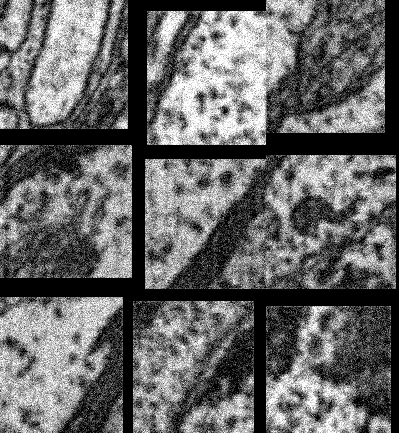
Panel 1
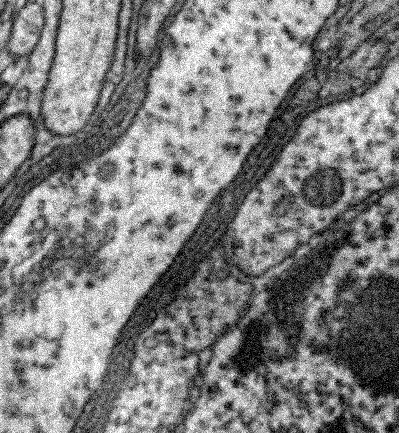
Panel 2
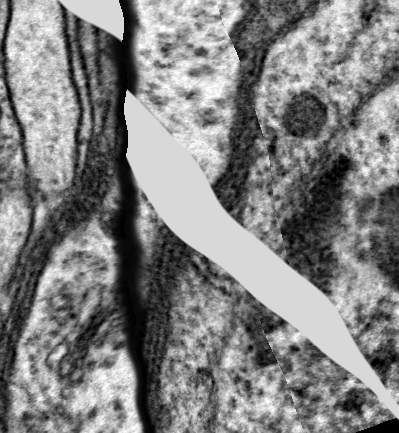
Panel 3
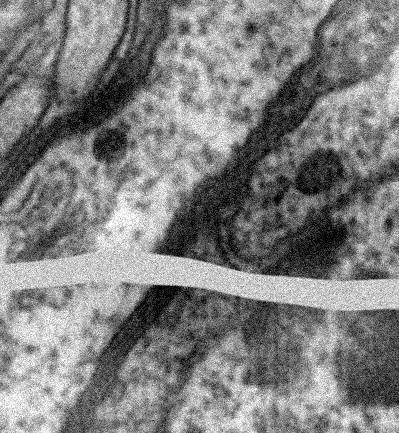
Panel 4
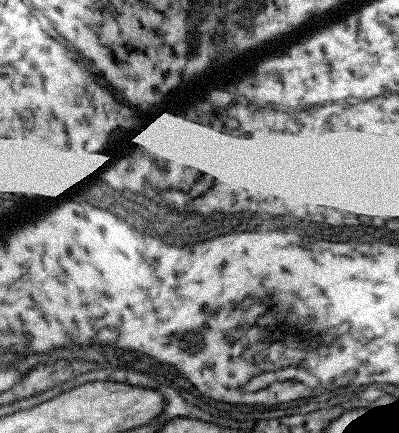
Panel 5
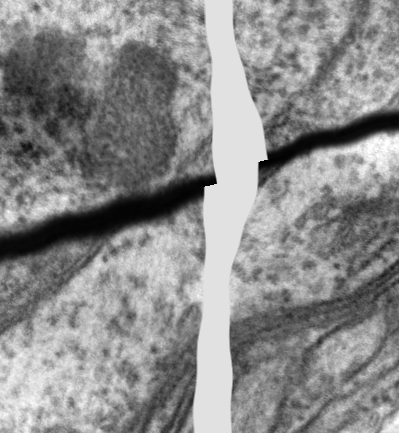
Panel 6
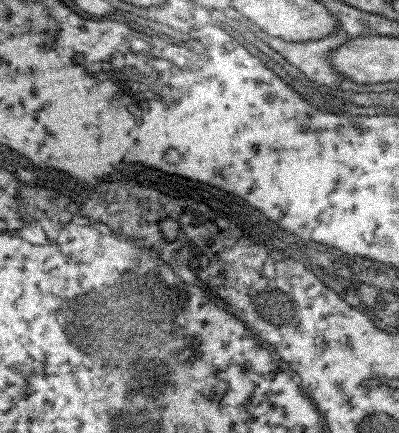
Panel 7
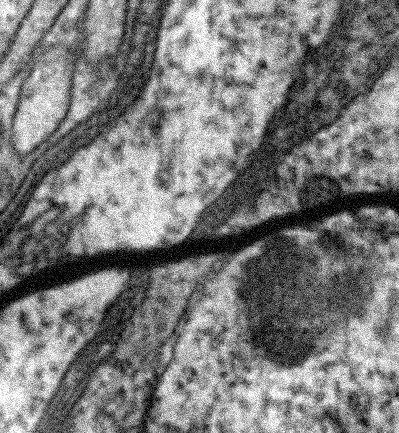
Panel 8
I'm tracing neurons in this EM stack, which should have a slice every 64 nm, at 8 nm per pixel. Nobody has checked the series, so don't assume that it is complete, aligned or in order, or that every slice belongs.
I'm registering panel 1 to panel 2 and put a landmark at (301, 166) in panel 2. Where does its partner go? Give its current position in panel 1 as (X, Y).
(287, 188)

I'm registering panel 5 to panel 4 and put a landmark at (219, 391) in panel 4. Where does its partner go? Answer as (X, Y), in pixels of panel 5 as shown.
(314, 70)

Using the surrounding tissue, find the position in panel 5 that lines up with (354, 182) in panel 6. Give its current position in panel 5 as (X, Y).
(306, 306)

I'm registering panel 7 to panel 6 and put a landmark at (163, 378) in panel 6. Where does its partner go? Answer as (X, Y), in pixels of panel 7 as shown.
(366, 120)

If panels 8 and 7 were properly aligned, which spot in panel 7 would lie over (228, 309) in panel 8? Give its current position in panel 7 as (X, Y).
(107, 263)

